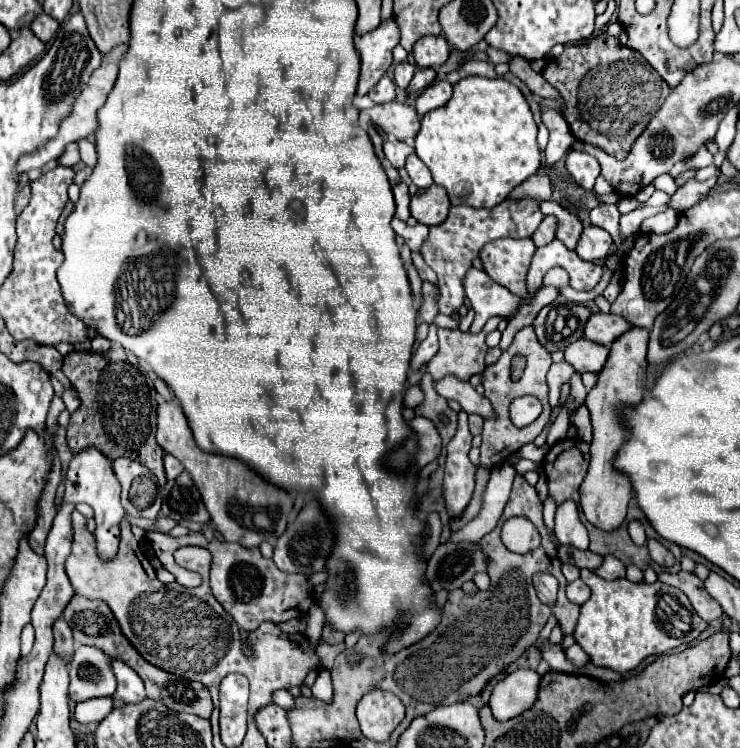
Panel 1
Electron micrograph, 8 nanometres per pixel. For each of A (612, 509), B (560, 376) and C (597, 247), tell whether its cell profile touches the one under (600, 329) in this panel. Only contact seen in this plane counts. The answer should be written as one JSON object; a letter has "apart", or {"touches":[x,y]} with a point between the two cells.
{"A":{"touches":[620,334]},"B":"apart","C":"apart"}

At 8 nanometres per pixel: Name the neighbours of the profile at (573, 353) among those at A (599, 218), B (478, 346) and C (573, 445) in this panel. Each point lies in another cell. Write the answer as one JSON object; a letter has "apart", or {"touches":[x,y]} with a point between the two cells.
{"A":"apart","B":"apart","C":"apart"}

